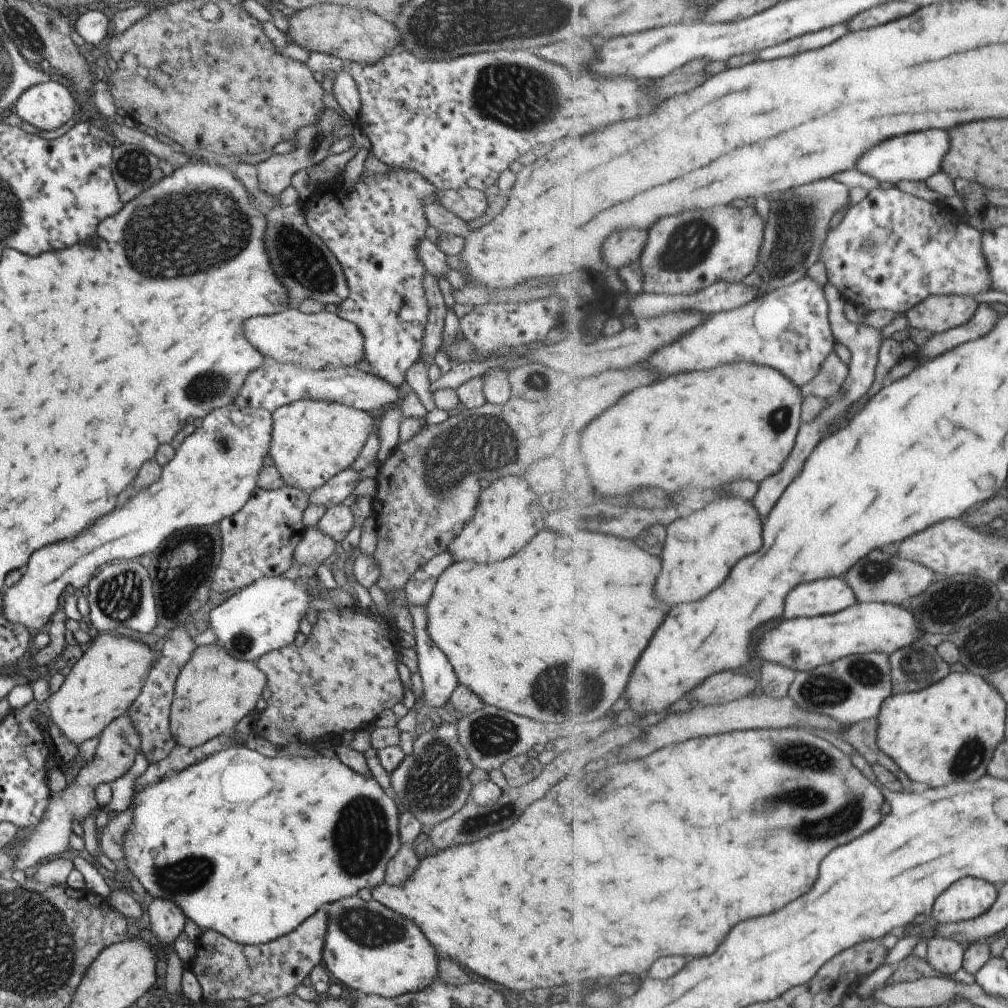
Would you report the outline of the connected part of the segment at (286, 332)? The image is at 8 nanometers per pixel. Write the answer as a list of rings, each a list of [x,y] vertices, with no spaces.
[[[297,308],[285,309],[273,315],[257,315],[257,318],[247,320],[243,326],[246,339],[258,348],[266,358],[288,364],[299,365],[313,370],[353,367],[353,364],[364,360],[364,340],[360,330],[353,323],[342,319],[337,313],[321,311],[318,313],[302,313]]]

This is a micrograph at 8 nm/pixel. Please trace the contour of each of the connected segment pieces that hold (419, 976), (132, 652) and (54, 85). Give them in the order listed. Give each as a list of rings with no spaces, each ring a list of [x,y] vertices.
[[[347,897],[323,906],[328,918],[321,965],[359,994],[393,998],[429,986],[437,976],[433,946],[413,922],[373,900]]]
[[[97,633],[72,660],[58,690],[44,702],[48,724],[53,723],[71,742],[81,744],[100,732],[136,700],[141,690],[141,680],[152,667],[151,647],[129,636],[117,633]]]
[[[54,76],[46,83],[33,85],[18,96],[18,99],[13,103],[13,112],[17,114],[21,121],[31,124],[33,128],[38,130],[55,130],[59,126],[63,126],[65,122],[76,118],[79,115],[77,108],[78,104],[75,99],[75,94],[67,89],[63,79]]]

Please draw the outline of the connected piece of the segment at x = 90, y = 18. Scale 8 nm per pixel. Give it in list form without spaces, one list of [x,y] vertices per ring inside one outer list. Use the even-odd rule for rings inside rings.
[[[89,7],[82,15],[71,21],[73,28],[84,39],[86,46],[100,46],[109,38],[111,21],[100,9]]]

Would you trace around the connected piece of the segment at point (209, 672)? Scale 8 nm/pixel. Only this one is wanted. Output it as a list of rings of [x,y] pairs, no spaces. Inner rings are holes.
[[[215,643],[194,648],[189,660],[181,667],[174,682],[173,698],[170,704],[169,724],[170,731],[176,744],[193,748],[205,741],[230,732],[233,726],[254,708],[259,700],[263,687],[266,685],[266,676],[255,665],[254,661],[238,659],[227,651],[222,651]]]

